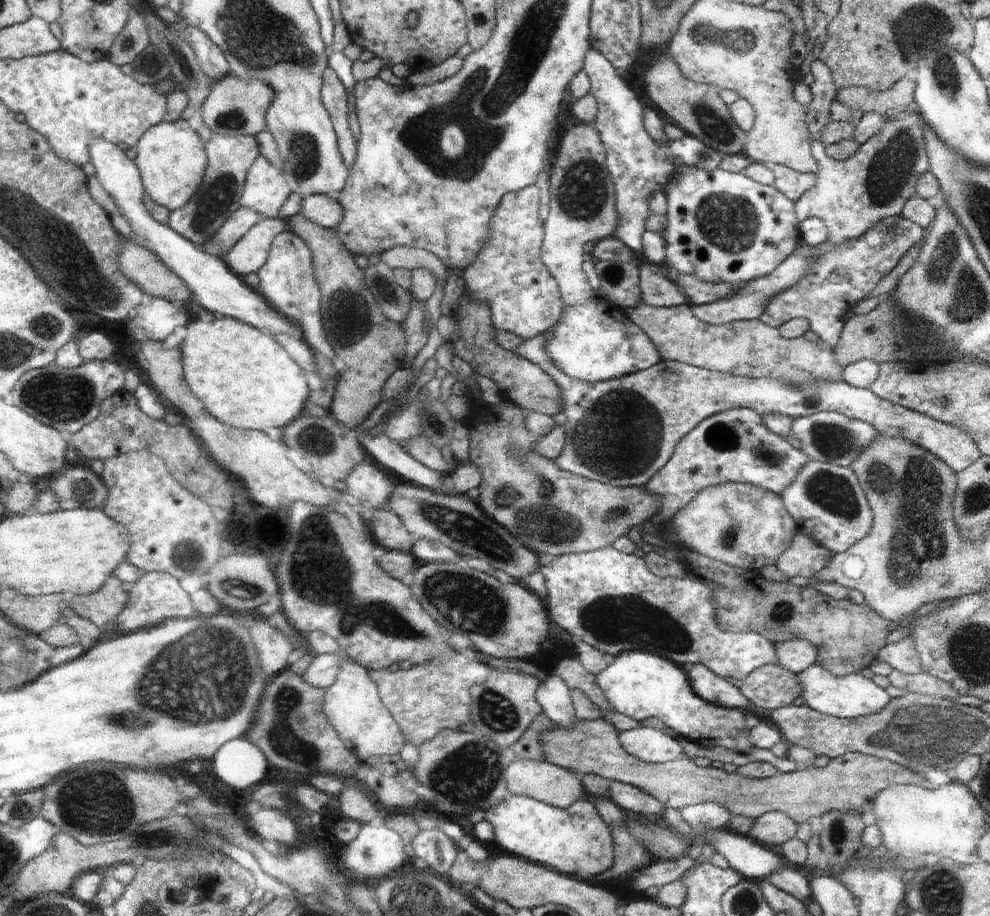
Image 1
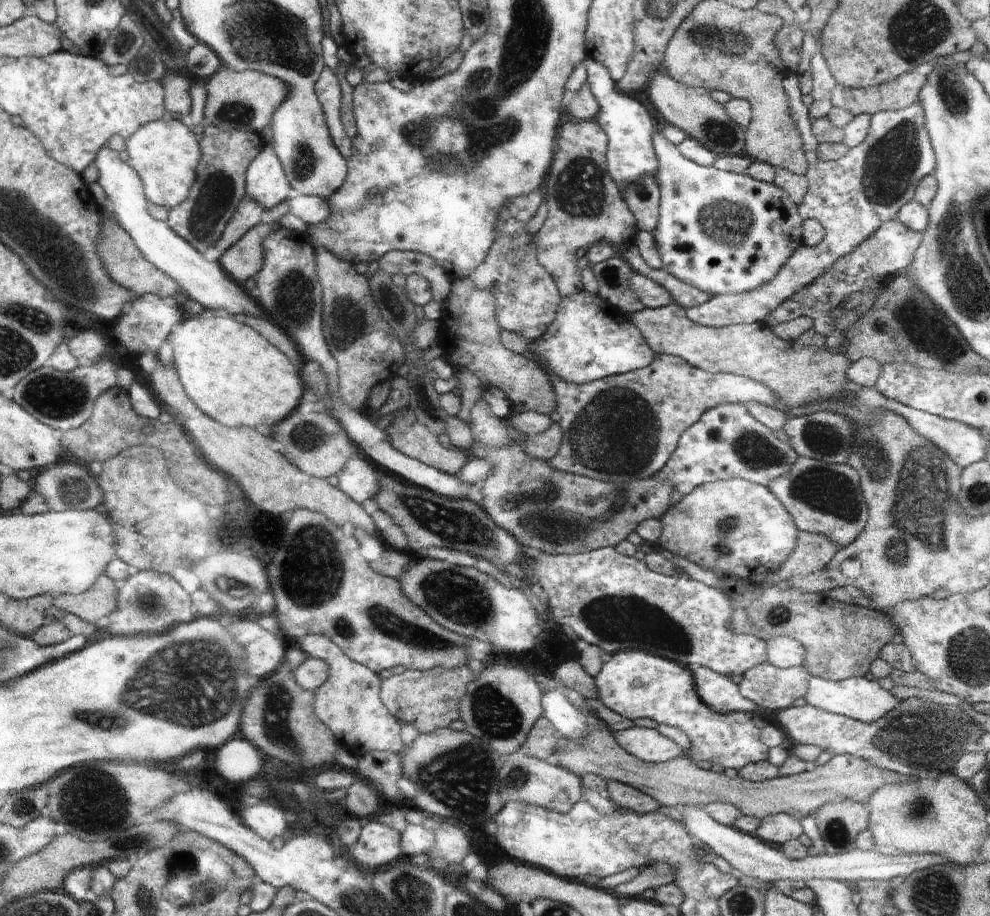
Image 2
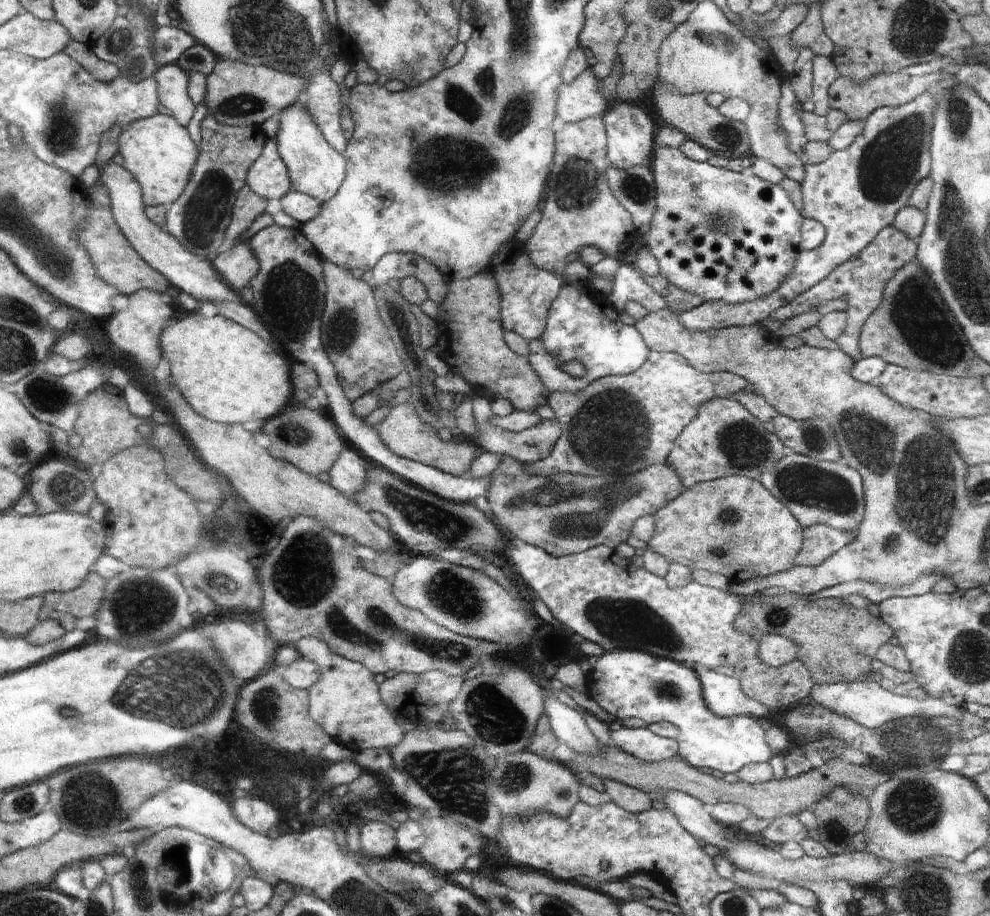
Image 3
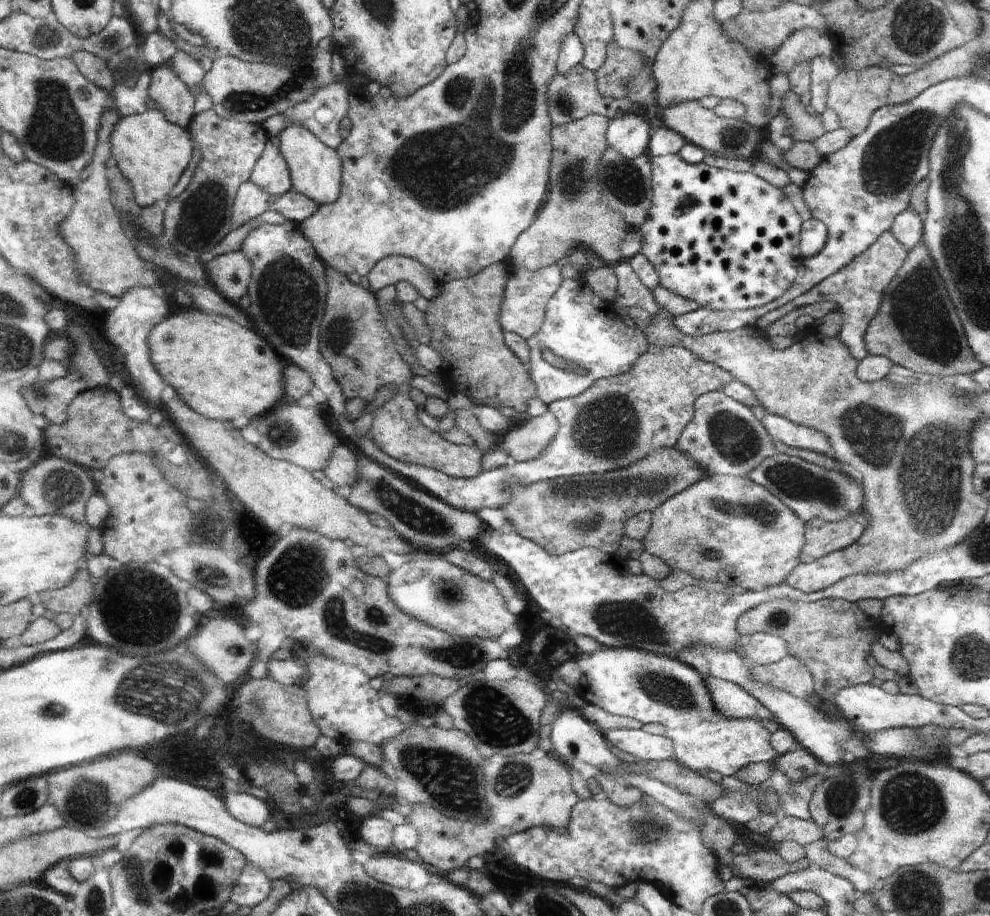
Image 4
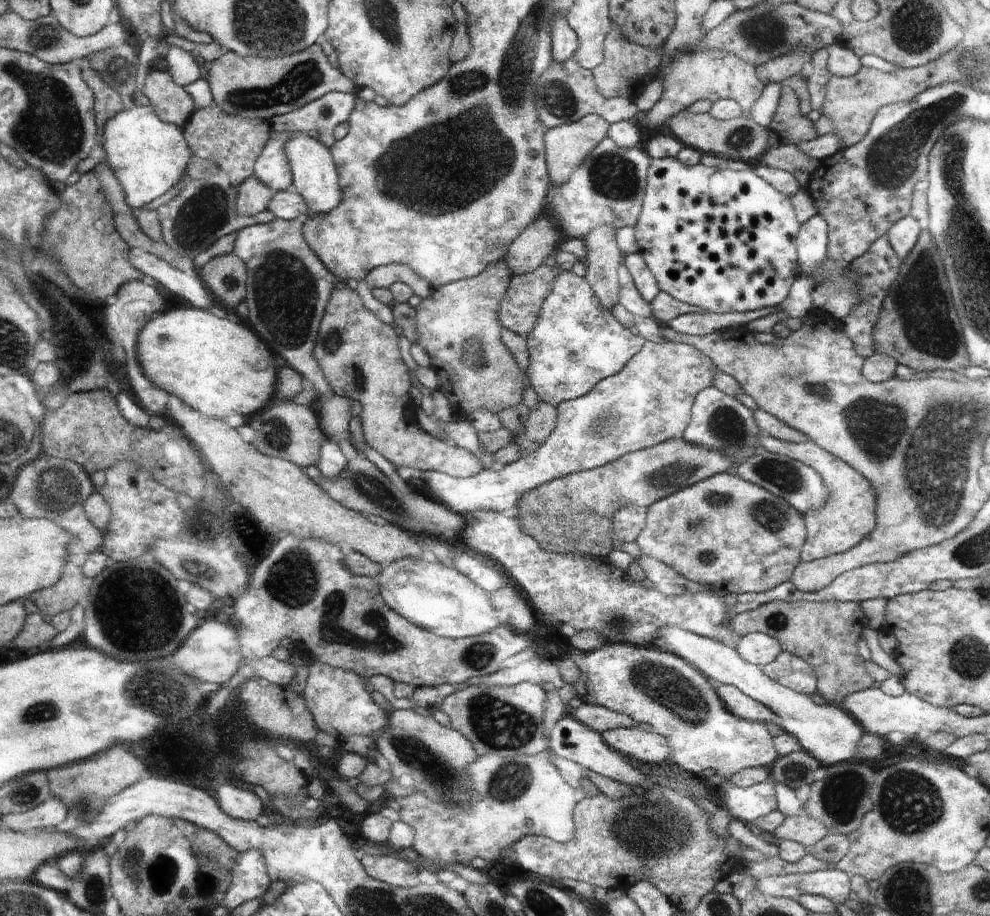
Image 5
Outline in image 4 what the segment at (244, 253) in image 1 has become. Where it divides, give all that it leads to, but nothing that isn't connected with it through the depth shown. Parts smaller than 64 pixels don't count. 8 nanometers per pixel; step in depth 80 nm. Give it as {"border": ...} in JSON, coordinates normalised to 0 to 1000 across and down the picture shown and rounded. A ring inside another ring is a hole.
{"border":[[[244,274],[219,278],[206,288],[214,314],[234,330],[249,321],[256,300],[254,284]]]}

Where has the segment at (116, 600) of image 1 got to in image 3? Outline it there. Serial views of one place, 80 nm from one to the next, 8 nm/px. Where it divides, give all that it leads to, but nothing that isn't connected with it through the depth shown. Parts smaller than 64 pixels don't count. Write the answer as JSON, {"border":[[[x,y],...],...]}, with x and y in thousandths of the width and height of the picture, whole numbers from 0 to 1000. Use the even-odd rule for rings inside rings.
{"border":[[[93,624],[89,638],[85,642],[76,642],[77,646],[67,646],[62,648],[61,657],[55,660],[57,668],[69,668],[78,676],[84,672],[94,672],[101,664],[103,655],[103,644],[105,644],[105,633]]]}

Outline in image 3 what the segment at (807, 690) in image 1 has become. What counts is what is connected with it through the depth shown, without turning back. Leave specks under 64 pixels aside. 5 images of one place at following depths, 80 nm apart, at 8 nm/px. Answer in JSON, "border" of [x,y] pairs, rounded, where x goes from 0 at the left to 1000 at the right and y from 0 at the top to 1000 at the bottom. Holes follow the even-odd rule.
{"border":[[[875,740],[873,742],[846,743],[840,747],[824,747],[819,751],[820,764],[830,770],[832,773],[838,774],[851,782],[856,782],[878,796],[884,796],[900,786],[910,785],[911,783],[922,782],[962,782],[968,784],[970,777],[964,771],[956,771],[949,764],[933,763],[928,764],[923,761],[912,761],[905,757],[895,753],[889,745],[883,740]]]}

